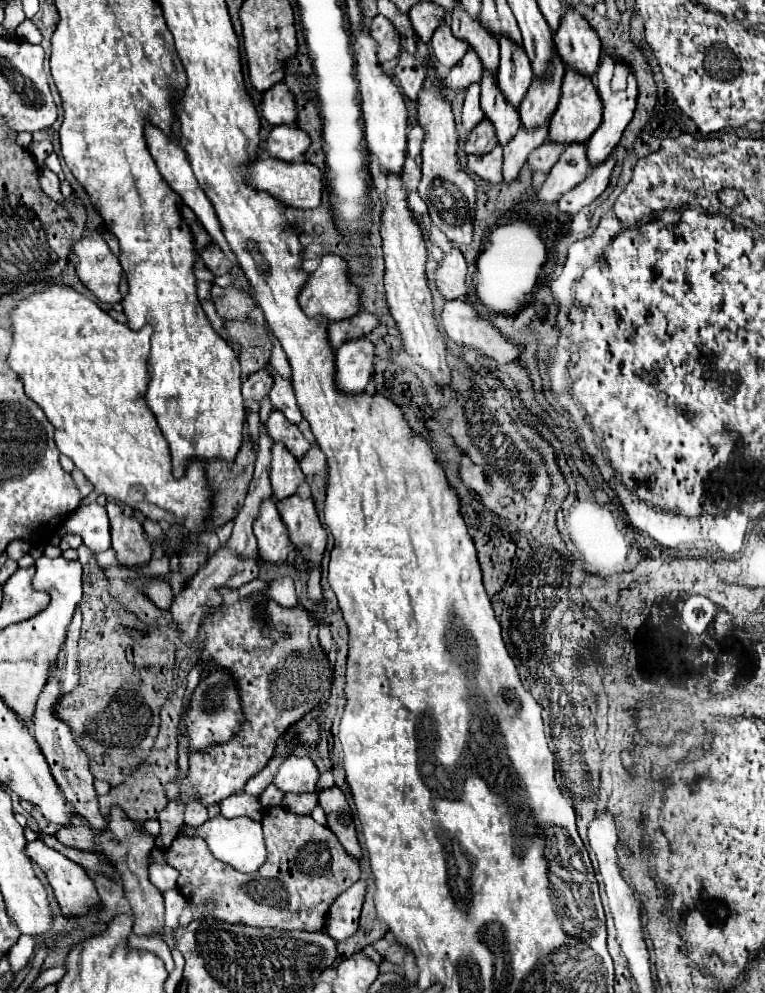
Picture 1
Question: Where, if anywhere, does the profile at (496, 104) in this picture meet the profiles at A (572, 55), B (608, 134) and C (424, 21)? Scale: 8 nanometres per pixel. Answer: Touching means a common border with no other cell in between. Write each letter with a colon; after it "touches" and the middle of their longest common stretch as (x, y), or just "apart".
A: apart
B: apart
C: apart

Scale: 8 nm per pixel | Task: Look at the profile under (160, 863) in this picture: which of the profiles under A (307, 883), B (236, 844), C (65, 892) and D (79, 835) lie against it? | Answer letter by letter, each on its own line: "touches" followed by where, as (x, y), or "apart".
A: touches (173, 866)
B: apart
C: apart
D: touches (148, 872)

